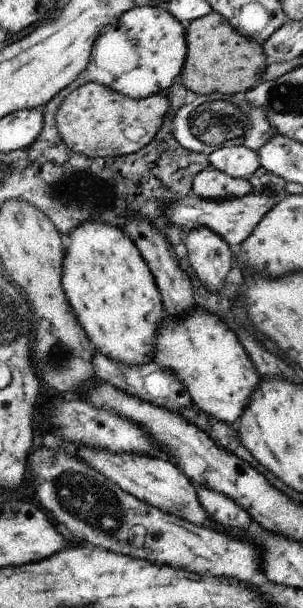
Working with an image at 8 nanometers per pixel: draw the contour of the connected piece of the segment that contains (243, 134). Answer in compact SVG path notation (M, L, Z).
M244 92L238 95L199 96L192 103L185 103L176 112L172 131L182 147L206 155L221 147L232 146L246 146L258 151L277 135L277 129L267 118L264 108L251 104Z

